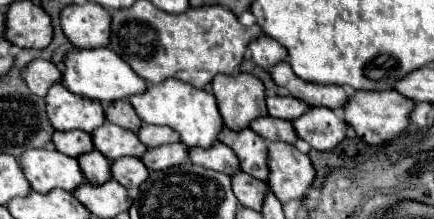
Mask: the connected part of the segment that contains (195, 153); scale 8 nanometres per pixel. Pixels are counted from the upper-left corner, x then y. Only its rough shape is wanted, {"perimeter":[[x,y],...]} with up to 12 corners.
{"perimeter":[[222,142],[190,148],[190,162],[228,176],[236,154]]}

